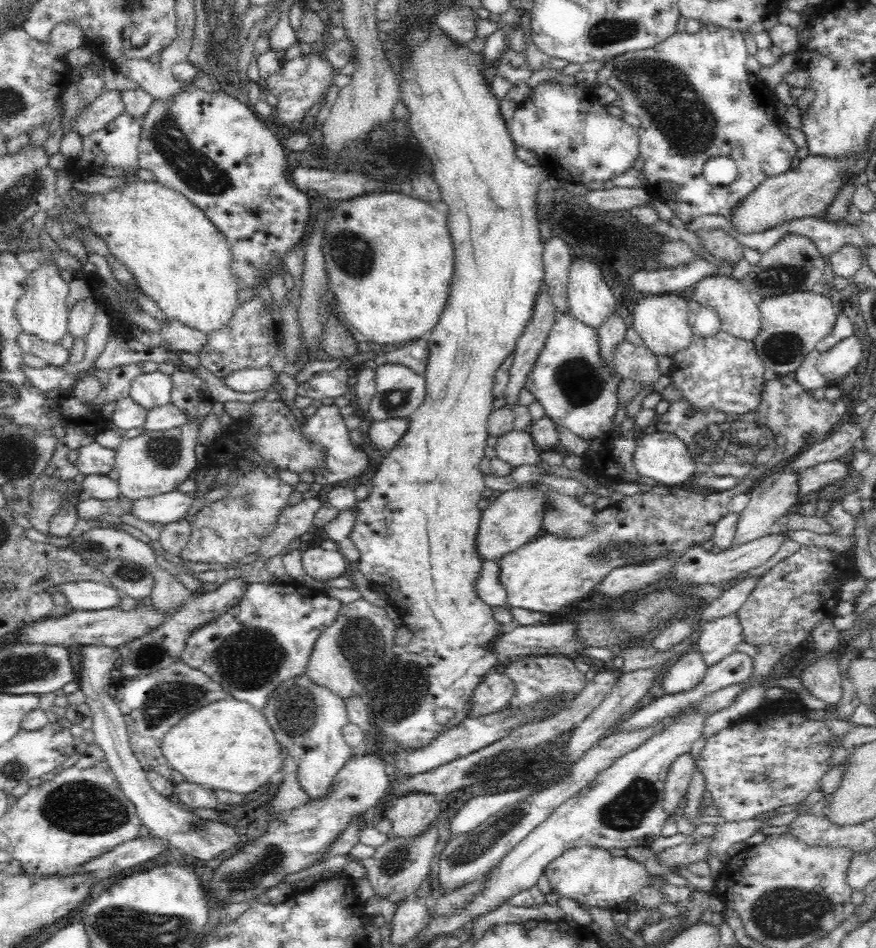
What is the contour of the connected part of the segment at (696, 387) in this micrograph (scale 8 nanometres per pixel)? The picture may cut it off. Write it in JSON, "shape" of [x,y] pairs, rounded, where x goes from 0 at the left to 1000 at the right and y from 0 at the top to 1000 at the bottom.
{"shape":[[[822,347],[816,354],[801,355],[792,353],[790,361],[783,369],[774,371],[766,377],[769,383],[767,392],[763,396],[776,412],[780,422],[783,422],[791,435],[826,435],[842,439],[861,436],[870,426],[870,411],[872,411],[874,391],[870,380],[865,377],[860,360],[845,358],[832,350]]]}

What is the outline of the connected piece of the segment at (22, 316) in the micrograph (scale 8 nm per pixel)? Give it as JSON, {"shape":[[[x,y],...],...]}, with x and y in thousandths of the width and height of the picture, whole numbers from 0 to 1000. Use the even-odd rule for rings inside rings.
{"shape":[[[62,275],[48,277],[39,284],[32,289],[29,309],[17,321],[18,333],[25,348],[56,363],[70,363],[76,351],[79,331],[75,327],[75,310],[79,299],[66,290],[67,284]]]}

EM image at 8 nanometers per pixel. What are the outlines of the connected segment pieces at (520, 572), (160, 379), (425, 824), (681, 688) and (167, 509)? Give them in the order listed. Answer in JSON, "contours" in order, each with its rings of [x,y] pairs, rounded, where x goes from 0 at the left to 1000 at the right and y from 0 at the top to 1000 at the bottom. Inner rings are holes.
{"contours":[[[[751,512],[740,519],[729,518],[727,521],[712,524],[709,530],[702,530],[699,534],[682,539],[677,546],[677,553],[682,556],[669,565],[650,569],[618,562],[591,580],[568,590],[568,615],[578,622],[578,637],[587,641],[620,646],[626,650],[655,633],[668,631],[701,599],[744,591],[760,580],[780,583],[788,574],[800,575],[813,565],[817,551],[832,541],[830,534],[839,521],[838,515],[803,521],[787,517],[784,512],[769,515]]],[[[185,392],[160,395],[150,404],[147,418],[167,432],[189,428],[195,420],[195,399]]],[[[463,835],[454,840],[449,848],[436,854],[435,862],[447,866],[446,882],[468,885],[485,878],[498,866],[503,857],[502,845],[490,835]]],[[[792,677],[759,710],[753,729],[763,732],[783,730],[797,722],[808,707],[801,689]]],[[[205,517],[189,519],[174,525],[152,527],[151,542],[167,551],[183,551],[189,554],[212,544],[221,525]]]]}

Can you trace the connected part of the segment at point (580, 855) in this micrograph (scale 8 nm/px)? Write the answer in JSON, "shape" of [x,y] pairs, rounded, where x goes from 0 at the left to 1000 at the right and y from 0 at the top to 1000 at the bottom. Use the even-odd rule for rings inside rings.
{"shape":[[[658,892],[646,897],[624,912],[623,926],[630,938],[635,938],[642,945],[667,955],[696,960],[711,960],[720,948],[726,954],[726,960],[732,957],[749,959],[757,951],[753,937],[761,930],[743,932],[734,911],[715,903],[699,903],[694,897],[678,892]]]}

